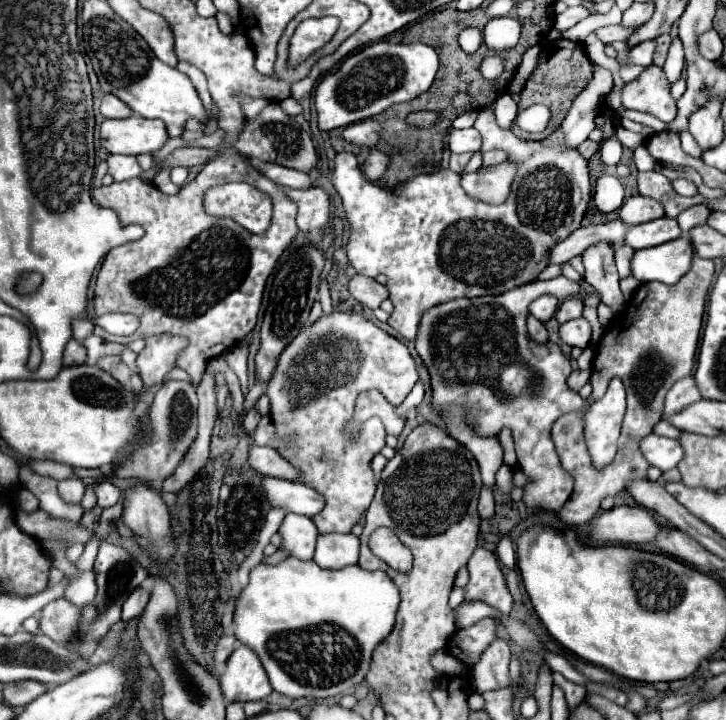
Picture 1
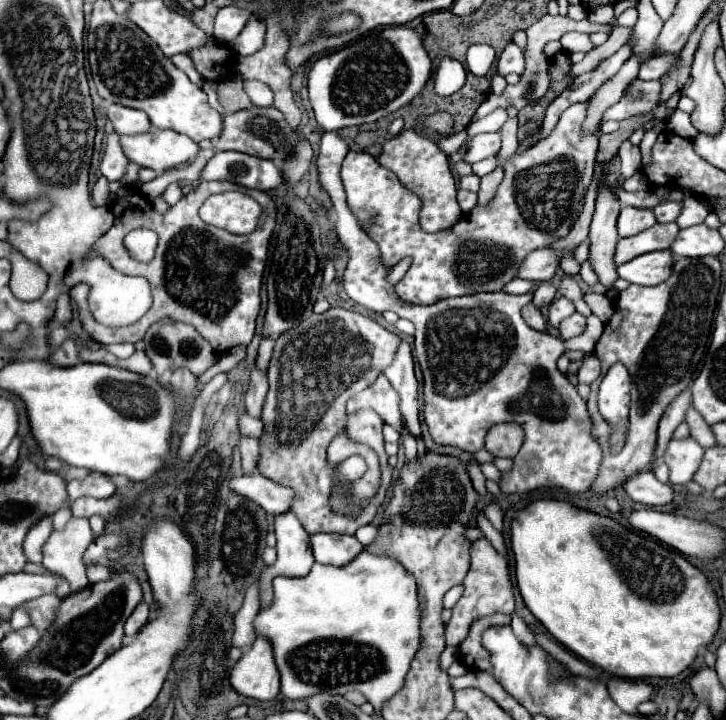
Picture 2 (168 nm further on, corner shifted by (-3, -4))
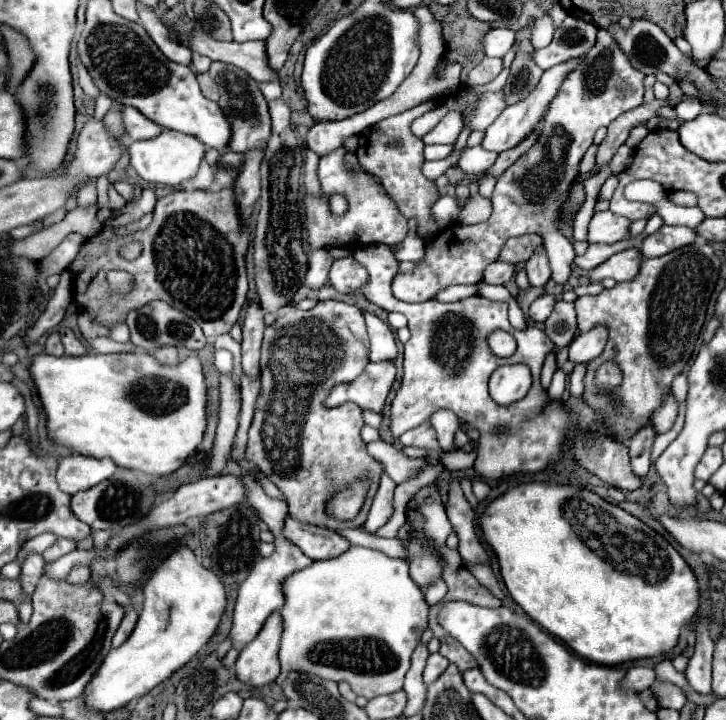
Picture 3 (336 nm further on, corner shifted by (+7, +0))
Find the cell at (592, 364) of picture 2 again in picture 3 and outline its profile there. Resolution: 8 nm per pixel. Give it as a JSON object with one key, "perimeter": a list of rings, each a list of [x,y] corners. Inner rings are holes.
{"perimeter":[[[596,326],[588,332],[576,334],[576,338],[570,344],[570,360],[574,364],[594,360],[596,356],[602,354],[606,340],[608,340],[608,328],[606,326]]]}

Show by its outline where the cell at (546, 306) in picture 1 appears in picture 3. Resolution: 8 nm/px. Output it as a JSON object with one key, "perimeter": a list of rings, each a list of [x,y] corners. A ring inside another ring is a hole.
{"perimeter":[[[540,244],[534,254],[528,258],[526,262],[526,272],[528,272],[528,280],[532,286],[544,286],[550,280],[550,266],[548,266],[548,254],[544,244]]]}

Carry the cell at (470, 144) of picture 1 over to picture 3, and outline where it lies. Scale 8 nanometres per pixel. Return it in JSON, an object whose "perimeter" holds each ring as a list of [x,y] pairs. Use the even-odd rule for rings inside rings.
{"perimeter":[[[580,58],[576,60],[570,60],[570,62],[564,62],[560,66],[554,66],[550,70],[546,70],[542,74],[542,80],[540,84],[532,90],[532,94],[528,94],[528,98],[524,98],[522,102],[516,102],[512,106],[508,106],[496,120],[494,124],[486,130],[486,136],[482,140],[482,146],[486,150],[492,150],[492,152],[504,152],[504,150],[510,150],[512,146],[518,146],[524,138],[528,138],[528,134],[532,134],[532,130],[536,130],[536,126],[540,124],[540,120],[544,118],[546,110],[548,110],[548,104],[552,102],[552,98],[556,96],[558,88],[560,88],[560,82],[566,78],[566,74],[580,62]]]}

